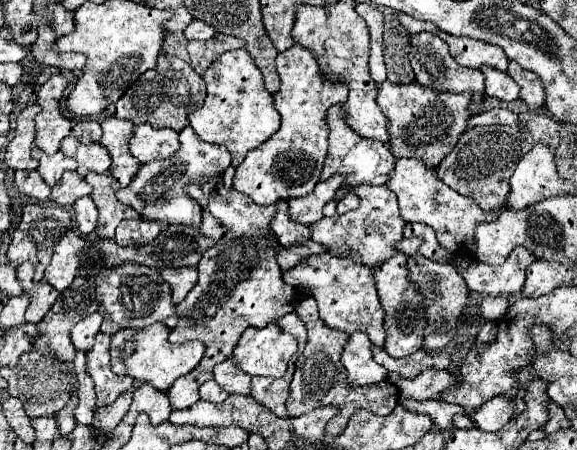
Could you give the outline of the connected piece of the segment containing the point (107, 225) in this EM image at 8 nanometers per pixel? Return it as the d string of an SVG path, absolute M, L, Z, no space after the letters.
M108 171L106 173L88 173L84 177L84 181L88 181L94 187L92 199L100 213L98 223L96 223L96 235L100 239L114 239L114 231L120 221L140 219L140 215L132 207L126 207L124 203L120 203L116 199L116 191L110 185L112 175Z

